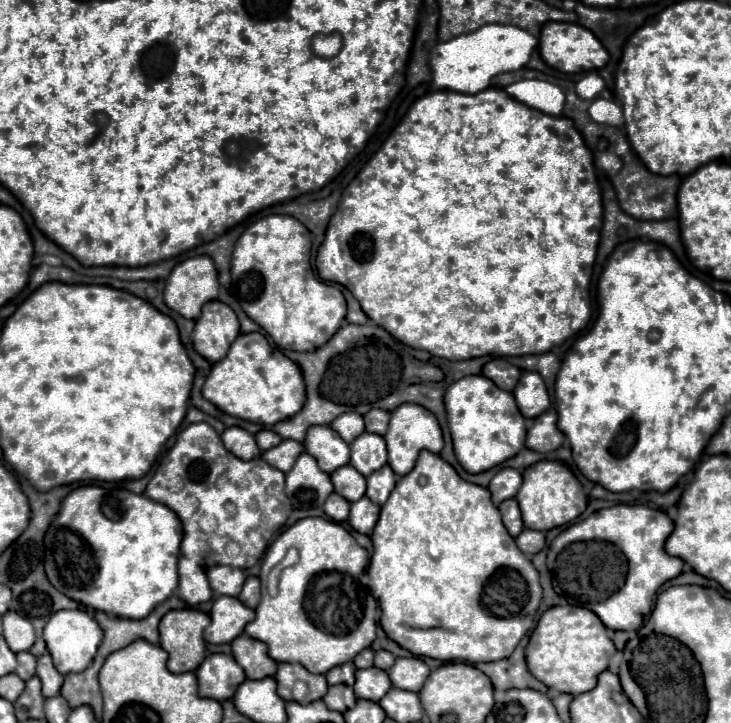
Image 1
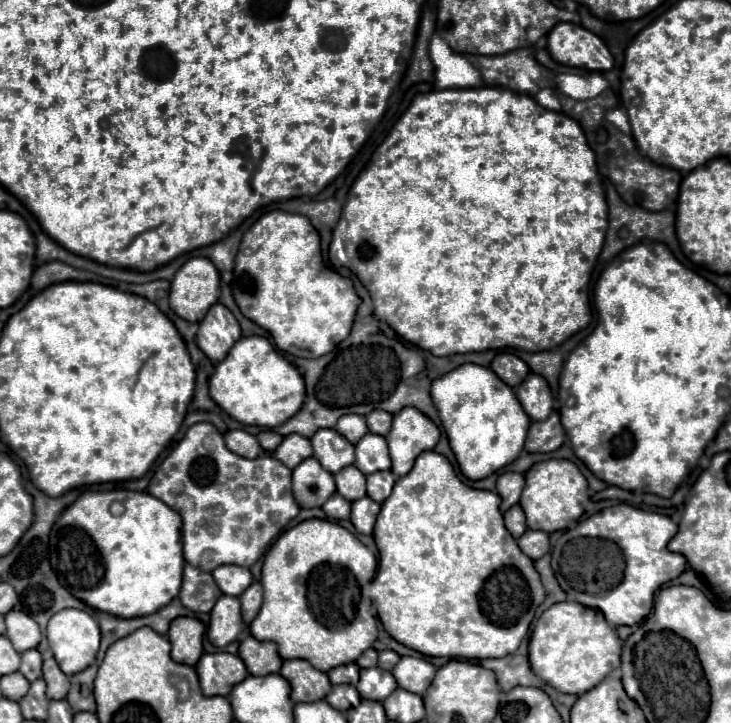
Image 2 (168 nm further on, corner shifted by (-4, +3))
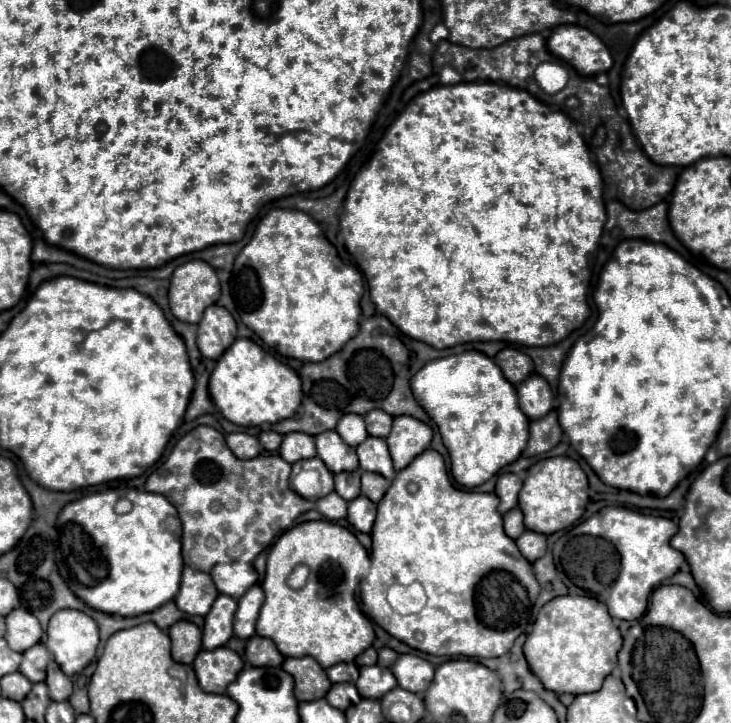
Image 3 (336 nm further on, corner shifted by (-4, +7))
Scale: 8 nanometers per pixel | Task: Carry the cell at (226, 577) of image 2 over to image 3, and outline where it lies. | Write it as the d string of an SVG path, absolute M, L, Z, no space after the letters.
M238 561L224 563L224 565L216 565L210 573L216 583L216 589L222 595L234 599L242 597L258 581L258 573L252 563L238 563Z

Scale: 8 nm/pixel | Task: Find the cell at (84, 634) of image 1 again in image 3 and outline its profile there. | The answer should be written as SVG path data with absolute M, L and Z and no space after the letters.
M60 609L50 617L48 629L46 629L48 641L46 647L50 649L50 653L54 655L54 661L60 665L60 669L72 677L76 673L80 673L96 655L96 647L98 647L98 625L92 617L88 617L82 611L76 609Z

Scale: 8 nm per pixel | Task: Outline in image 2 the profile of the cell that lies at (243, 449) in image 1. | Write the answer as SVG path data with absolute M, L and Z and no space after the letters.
M234 429L234 431L228 431L224 433L224 439L226 439L226 445L228 449L232 449L232 453L240 455L240 457L248 457L248 459L254 459L262 453L262 447L258 443L258 439L242 429Z

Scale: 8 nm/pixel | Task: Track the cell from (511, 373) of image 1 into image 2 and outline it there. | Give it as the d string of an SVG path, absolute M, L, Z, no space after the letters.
M500 353L500 355L496 355L490 367L510 387L520 385L520 381L524 381L524 377L530 371L528 365L520 357L516 357L512 353Z

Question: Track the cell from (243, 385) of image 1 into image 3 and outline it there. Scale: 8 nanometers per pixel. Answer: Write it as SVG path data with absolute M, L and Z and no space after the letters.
M236 339L228 347L210 375L208 389L220 413L228 421L242 427L256 427L288 419L296 413L302 397L300 377L294 373L294 369L280 363L250 339Z

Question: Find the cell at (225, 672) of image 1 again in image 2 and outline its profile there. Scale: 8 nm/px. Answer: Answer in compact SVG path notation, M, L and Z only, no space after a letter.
M204 653L196 665L196 673L200 677L202 693L212 695L228 695L232 687L248 677L248 671L238 655L232 653Z

